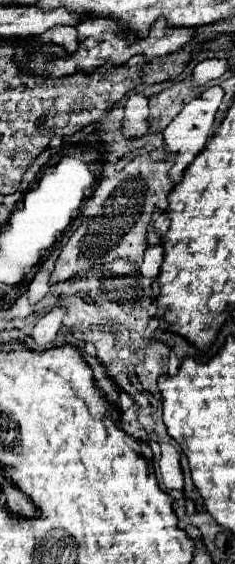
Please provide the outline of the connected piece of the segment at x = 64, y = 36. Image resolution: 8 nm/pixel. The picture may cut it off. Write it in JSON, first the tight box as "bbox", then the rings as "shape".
{"bbox":[35,27,79,55],"shape":[[[53,27],[51,31],[45,31],[43,35],[39,35],[35,39],[35,43],[53,43],[53,45],[61,45],[67,55],[75,53],[79,47],[79,39],[77,39],[77,29],[75,27]]]}

